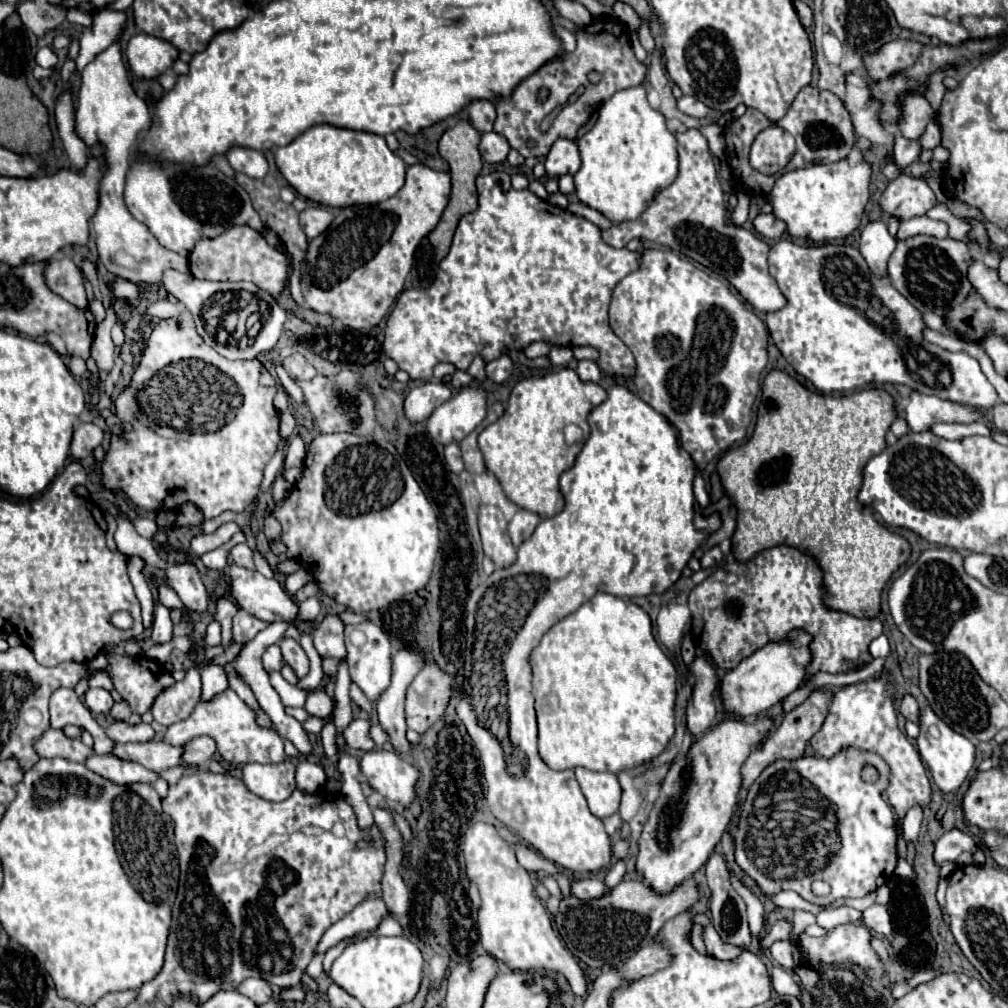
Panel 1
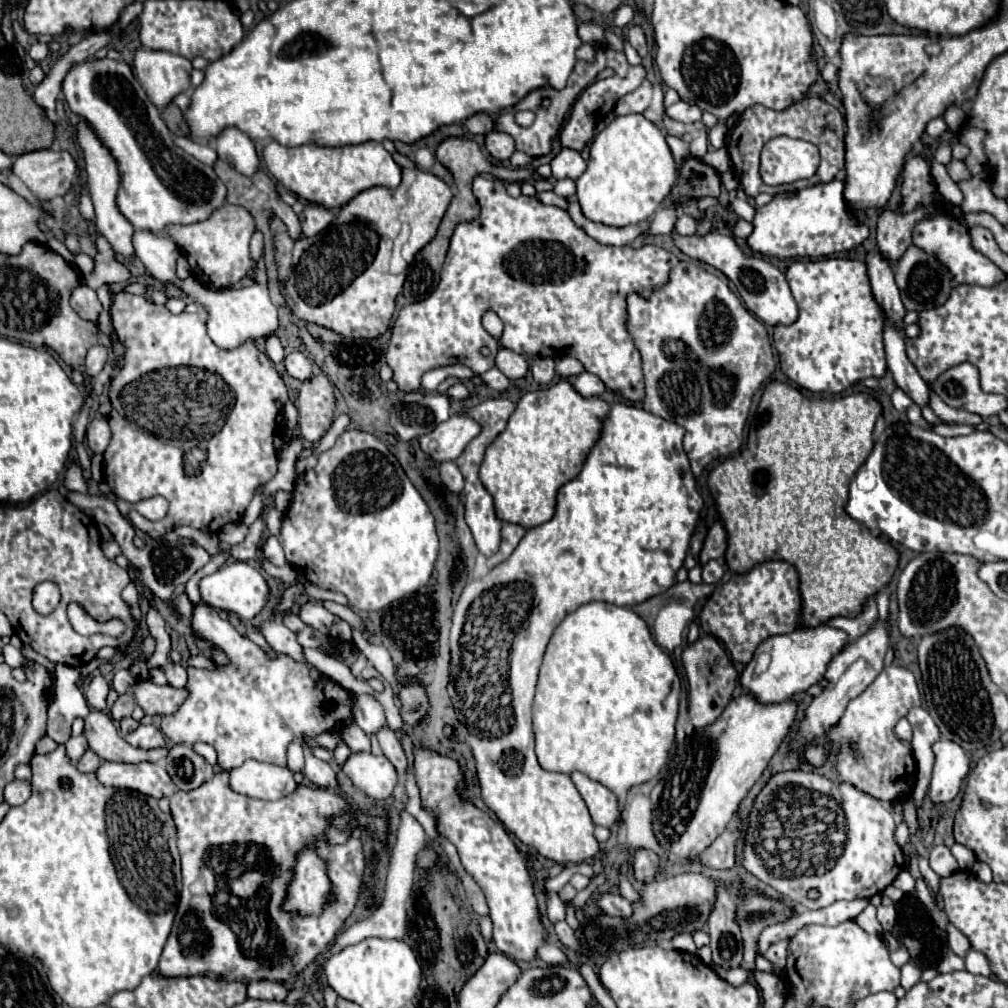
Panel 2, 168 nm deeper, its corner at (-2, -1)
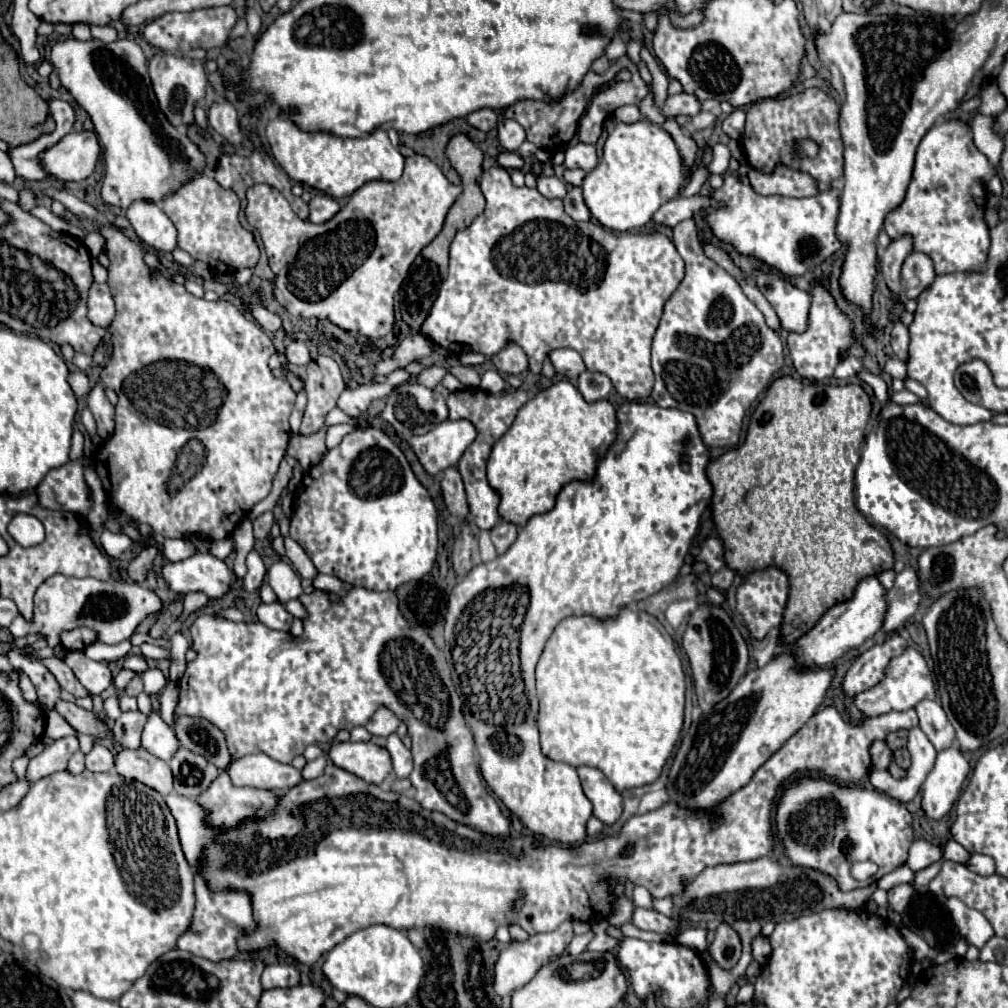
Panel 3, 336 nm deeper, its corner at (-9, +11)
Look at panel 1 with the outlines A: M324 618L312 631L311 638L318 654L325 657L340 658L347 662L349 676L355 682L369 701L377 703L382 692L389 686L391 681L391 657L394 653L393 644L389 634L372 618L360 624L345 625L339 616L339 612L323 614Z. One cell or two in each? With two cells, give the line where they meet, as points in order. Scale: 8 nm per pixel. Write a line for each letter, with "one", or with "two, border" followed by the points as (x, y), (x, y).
A: two, border (345, 625), (343, 631), (343, 642), (346, 651), (344, 659)

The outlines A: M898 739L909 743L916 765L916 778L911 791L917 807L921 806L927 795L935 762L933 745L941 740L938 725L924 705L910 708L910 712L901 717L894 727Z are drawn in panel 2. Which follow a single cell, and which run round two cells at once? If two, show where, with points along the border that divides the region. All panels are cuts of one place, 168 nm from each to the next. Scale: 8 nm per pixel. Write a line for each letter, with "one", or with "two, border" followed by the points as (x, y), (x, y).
A: two, border (905, 715), (912, 732), (909, 742)

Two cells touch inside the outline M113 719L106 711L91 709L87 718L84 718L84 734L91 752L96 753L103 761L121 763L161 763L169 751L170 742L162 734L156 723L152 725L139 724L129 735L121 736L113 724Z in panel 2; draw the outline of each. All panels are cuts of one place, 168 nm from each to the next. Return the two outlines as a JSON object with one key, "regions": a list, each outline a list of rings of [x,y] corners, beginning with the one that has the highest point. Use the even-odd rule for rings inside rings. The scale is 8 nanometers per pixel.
{"regions":[[[[91,709],[84,718],[84,734],[91,752],[103,761],[121,763],[161,763],[169,748],[144,750],[132,747],[125,741],[106,711]]],[[[156,723],[152,725],[139,724],[135,731],[125,736],[125,741],[132,747],[144,750],[169,748],[170,742],[162,734]]]]}

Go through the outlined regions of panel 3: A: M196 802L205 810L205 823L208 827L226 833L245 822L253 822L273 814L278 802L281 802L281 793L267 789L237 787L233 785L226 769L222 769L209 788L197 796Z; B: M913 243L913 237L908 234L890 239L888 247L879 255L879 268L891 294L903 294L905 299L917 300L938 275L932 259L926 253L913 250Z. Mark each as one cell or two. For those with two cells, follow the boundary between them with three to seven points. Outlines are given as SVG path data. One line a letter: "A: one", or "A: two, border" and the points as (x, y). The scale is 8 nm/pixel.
A: one
B: two, border (913, 250), (900, 266), (899, 278), (902, 293)

